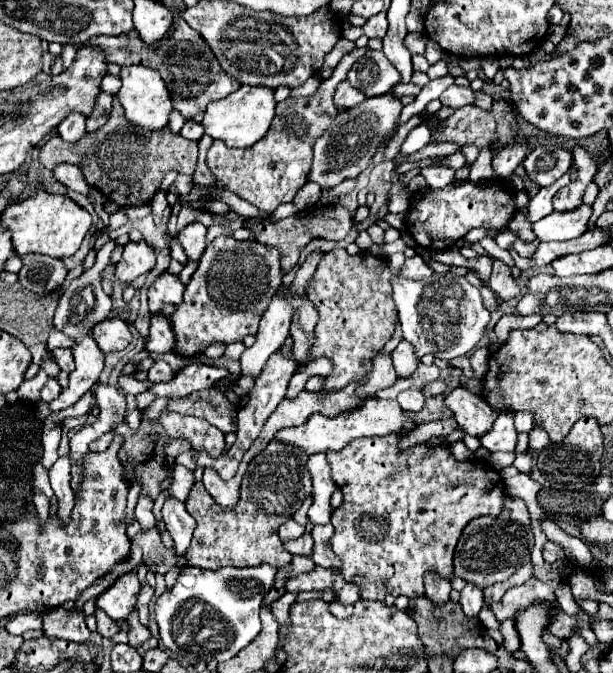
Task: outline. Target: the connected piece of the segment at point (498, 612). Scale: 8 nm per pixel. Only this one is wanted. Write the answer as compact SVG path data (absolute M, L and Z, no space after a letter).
M527 580L521 586L509 588L499 602L485 602L485 604L495 614L495 618L501 622L505 618L513 618L517 610L523 610L535 602L553 602L555 604L557 586L559 586L559 580L551 580L551 582Z

